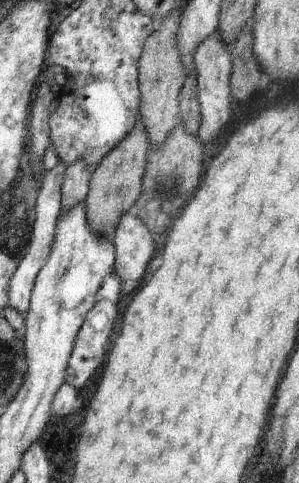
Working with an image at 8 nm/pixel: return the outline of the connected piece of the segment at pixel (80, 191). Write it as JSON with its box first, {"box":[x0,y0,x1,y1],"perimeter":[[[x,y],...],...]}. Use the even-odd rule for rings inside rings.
{"box":[61,162,91,212],"perimeter":[[[74,162],[72,166],[67,166],[63,185],[61,186],[62,212],[68,212],[72,206],[85,204],[86,195],[89,191],[89,180],[91,172],[84,162]]]}

